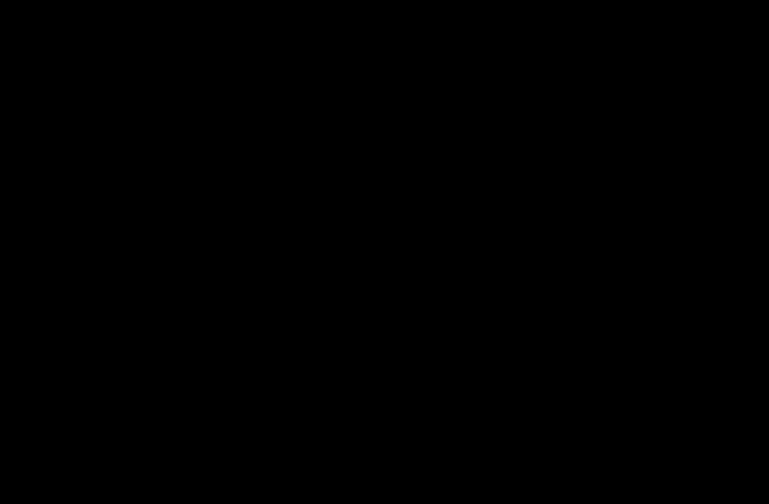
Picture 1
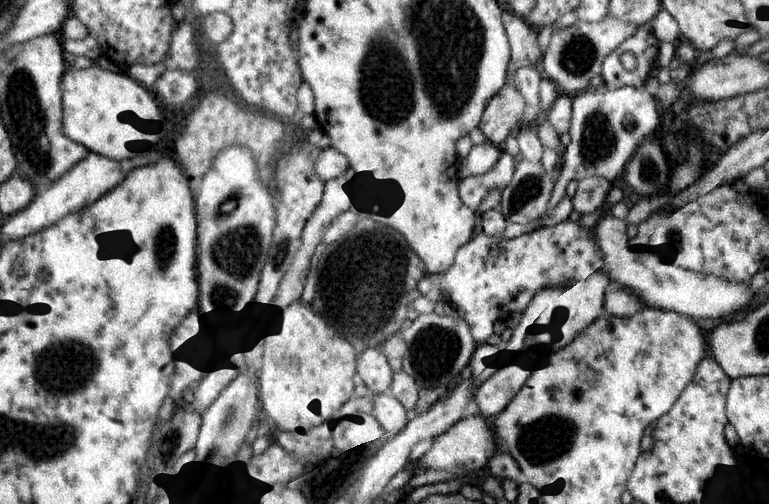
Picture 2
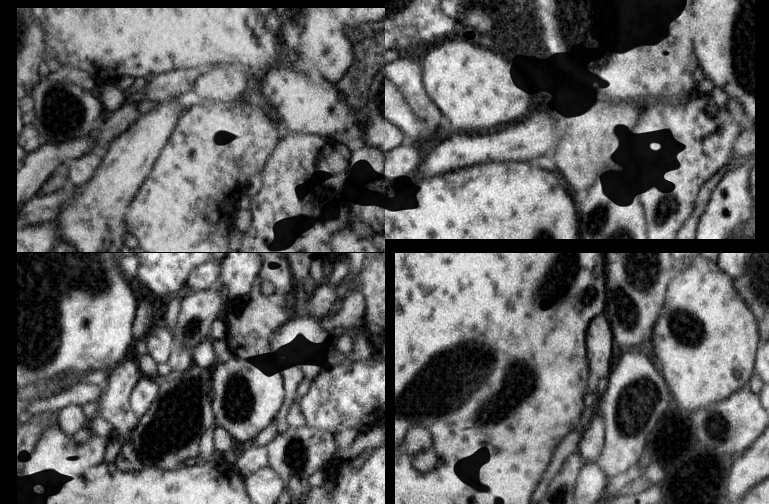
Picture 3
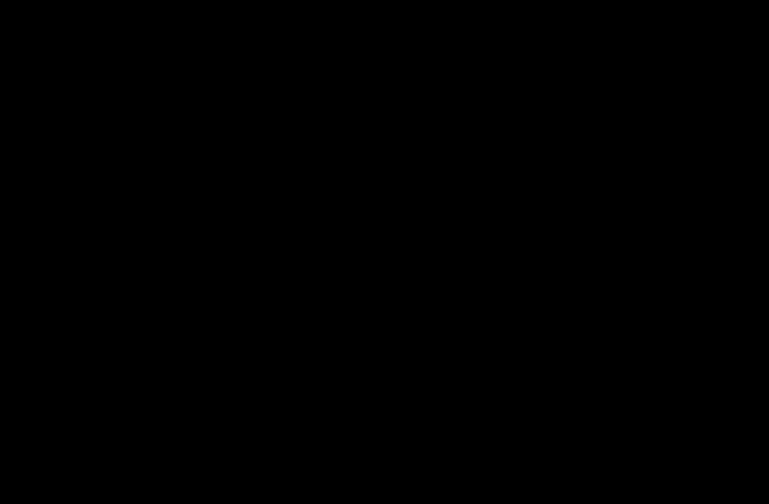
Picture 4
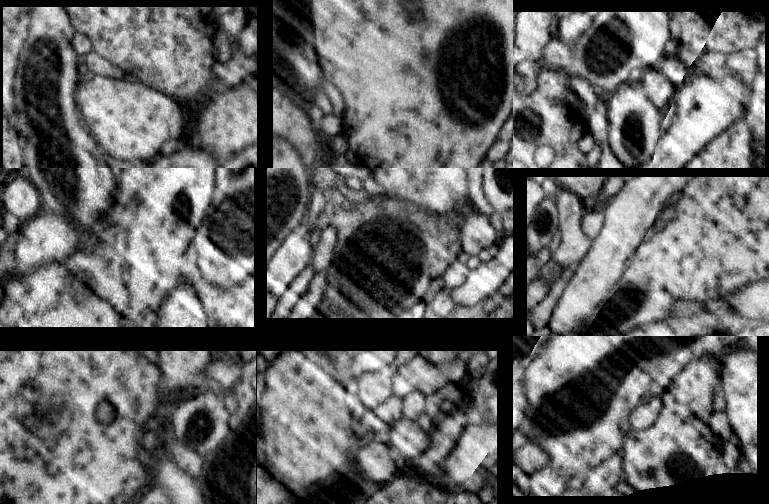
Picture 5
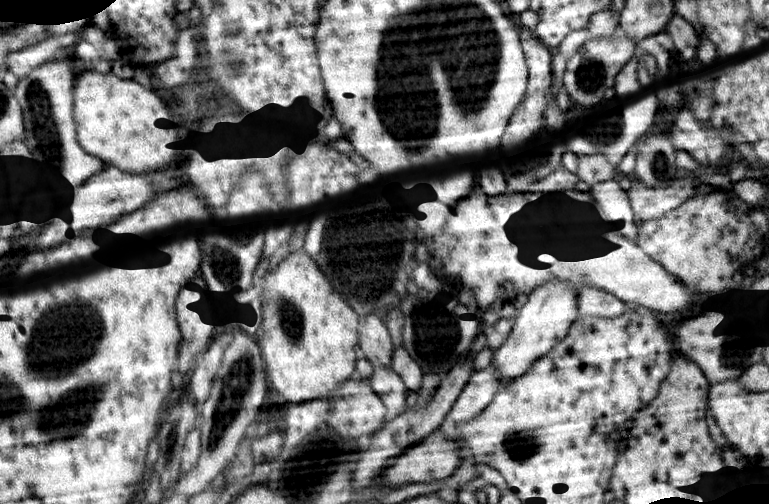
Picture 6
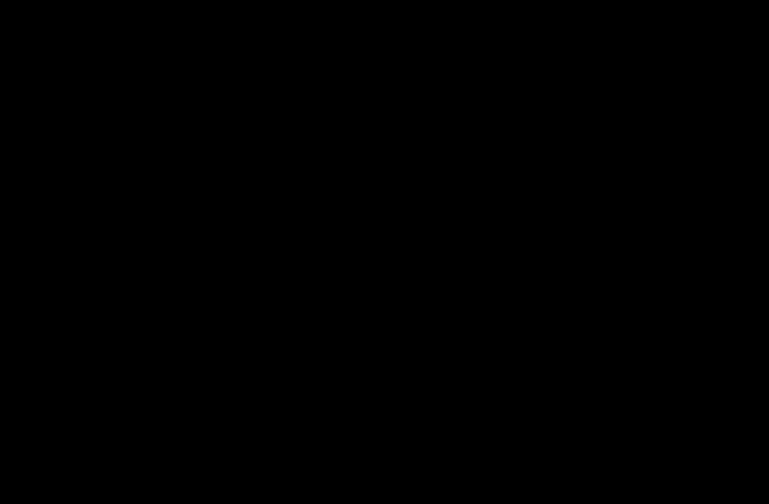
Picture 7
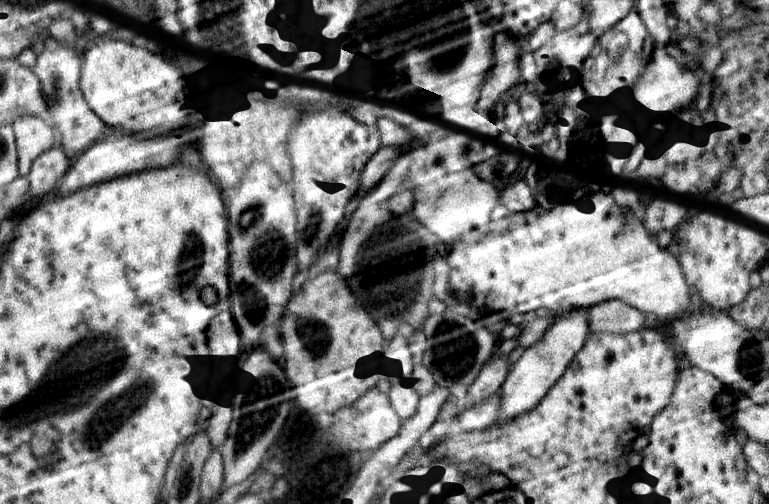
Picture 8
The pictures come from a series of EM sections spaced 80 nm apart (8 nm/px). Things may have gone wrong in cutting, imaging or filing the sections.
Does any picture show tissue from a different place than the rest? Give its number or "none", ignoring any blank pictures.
none

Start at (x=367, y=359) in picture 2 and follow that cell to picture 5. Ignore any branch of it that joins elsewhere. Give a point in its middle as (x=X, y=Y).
(x=375, y=388)

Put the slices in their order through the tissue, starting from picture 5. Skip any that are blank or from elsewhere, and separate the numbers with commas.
5, 2, 6, 8, 3

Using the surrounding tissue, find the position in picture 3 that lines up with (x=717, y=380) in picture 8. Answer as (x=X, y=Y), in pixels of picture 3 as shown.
(x=330, y=141)

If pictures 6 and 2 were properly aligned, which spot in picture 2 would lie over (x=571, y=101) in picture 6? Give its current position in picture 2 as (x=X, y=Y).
(x=551, y=87)

